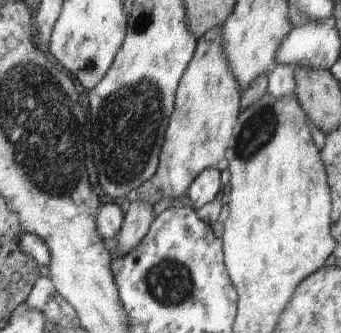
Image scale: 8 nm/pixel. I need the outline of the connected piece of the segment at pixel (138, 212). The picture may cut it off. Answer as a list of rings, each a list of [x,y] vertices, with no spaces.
[[[136,200],[124,204],[125,215],[124,222],[118,238],[117,257],[130,252],[132,248],[136,248],[142,238],[146,236],[152,221],[155,219],[154,205],[145,200]]]

